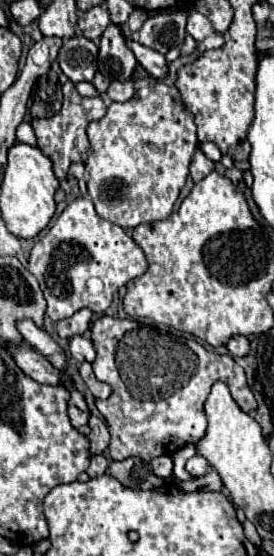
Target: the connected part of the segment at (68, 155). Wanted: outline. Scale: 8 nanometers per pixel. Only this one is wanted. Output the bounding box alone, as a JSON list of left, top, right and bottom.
[31,81,107,181]

